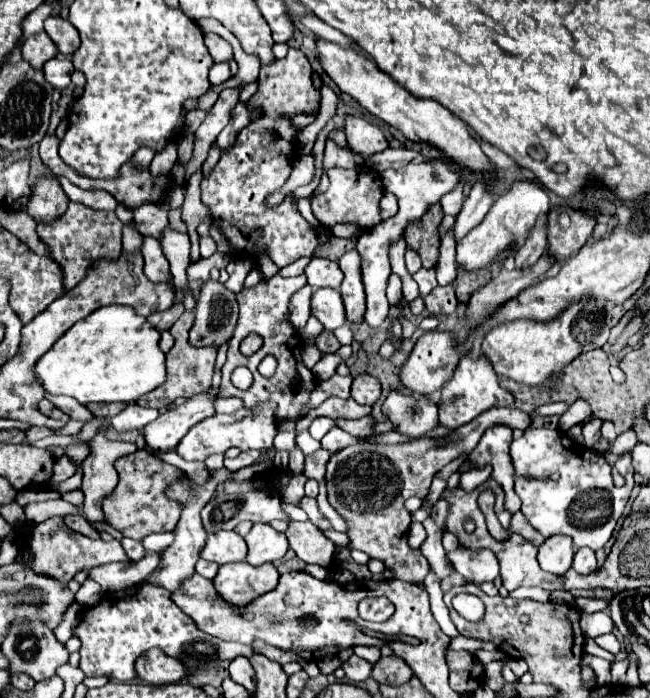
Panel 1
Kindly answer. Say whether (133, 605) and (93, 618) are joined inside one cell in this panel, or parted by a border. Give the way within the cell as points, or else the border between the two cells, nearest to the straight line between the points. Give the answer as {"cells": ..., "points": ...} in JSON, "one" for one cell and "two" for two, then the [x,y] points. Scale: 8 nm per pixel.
{"cells":"one","points":[[113,622],[94,622]]}

